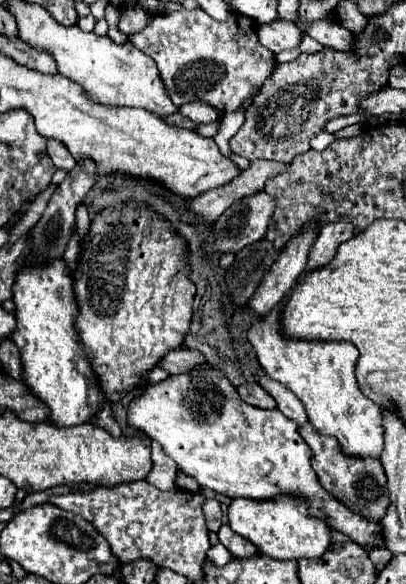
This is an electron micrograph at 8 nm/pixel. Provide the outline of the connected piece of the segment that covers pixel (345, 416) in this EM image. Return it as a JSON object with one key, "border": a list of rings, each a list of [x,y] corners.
{"border":[[[280,307],[260,317],[248,329],[248,341],[256,351],[262,369],[288,387],[306,409],[306,415],[314,429],[338,439],[346,455],[356,457],[380,457],[384,449],[384,429],[380,407],[362,395],[354,369],[358,361],[358,349],[348,341],[306,341],[288,339],[280,329]]]}

